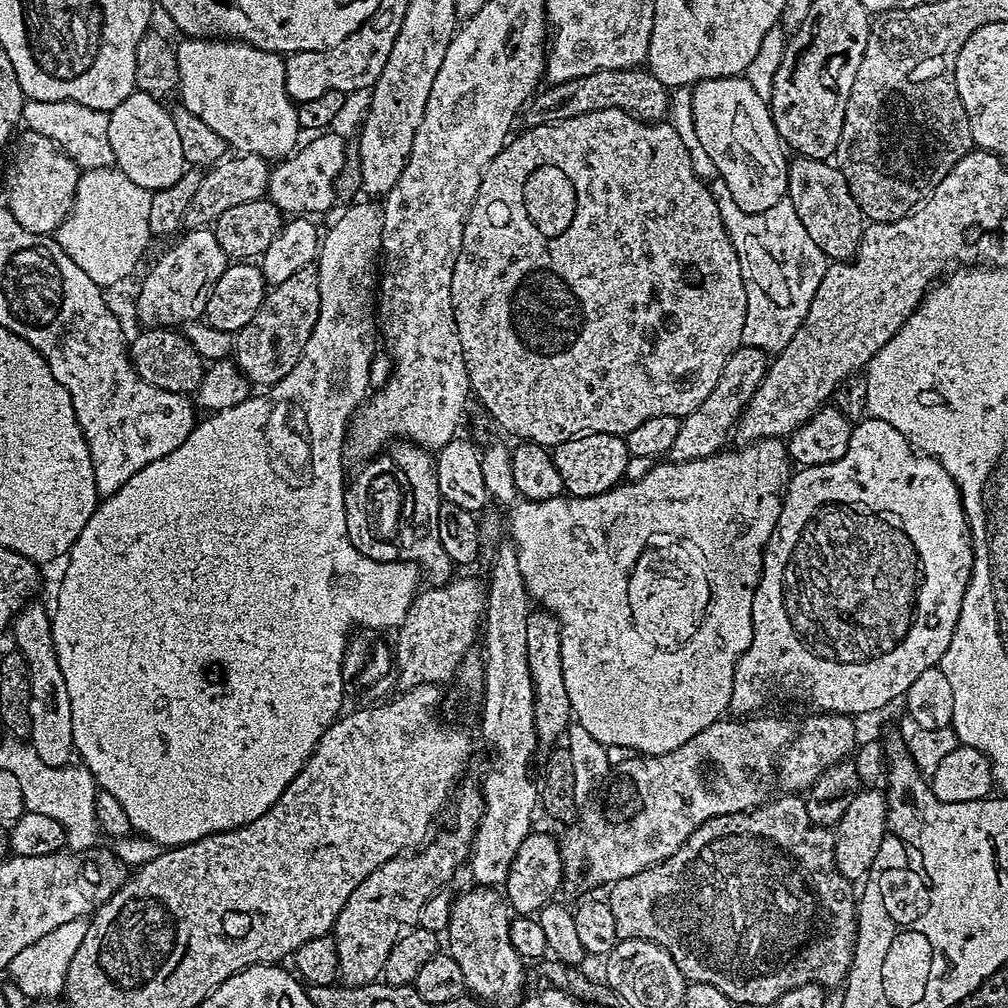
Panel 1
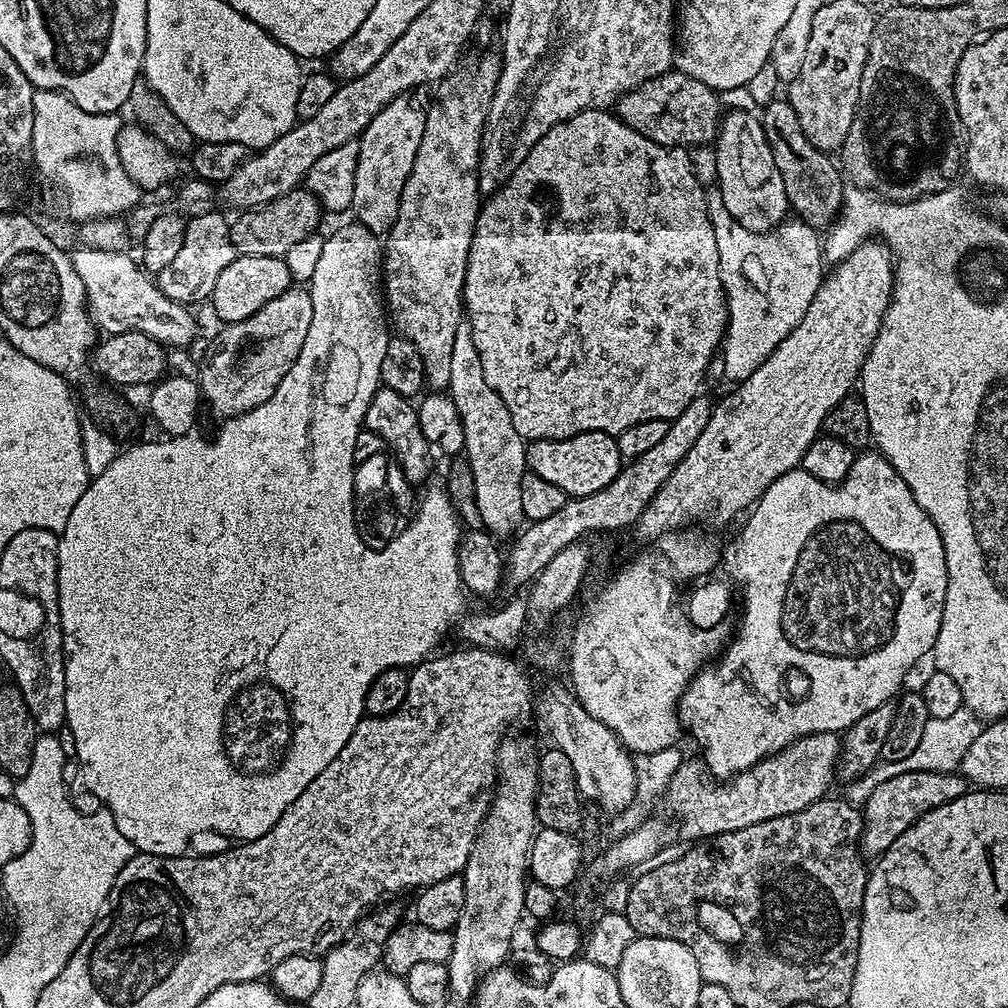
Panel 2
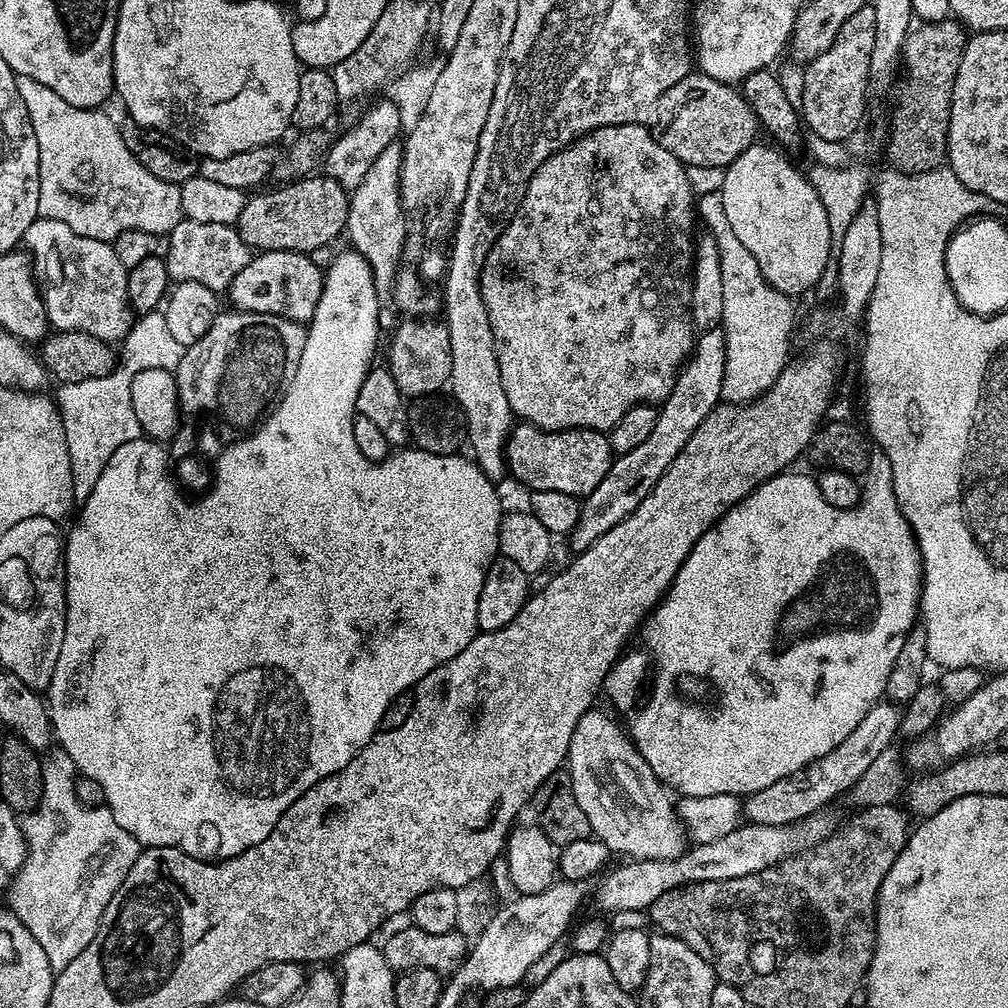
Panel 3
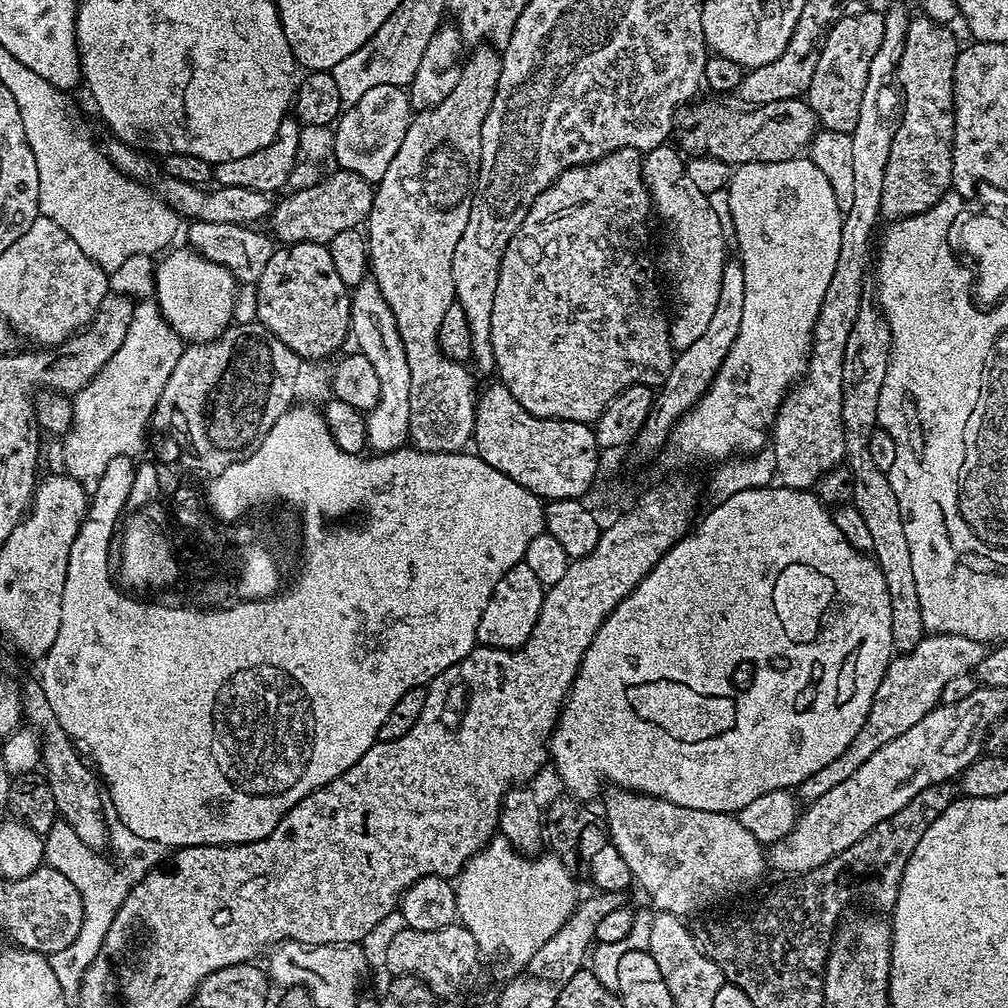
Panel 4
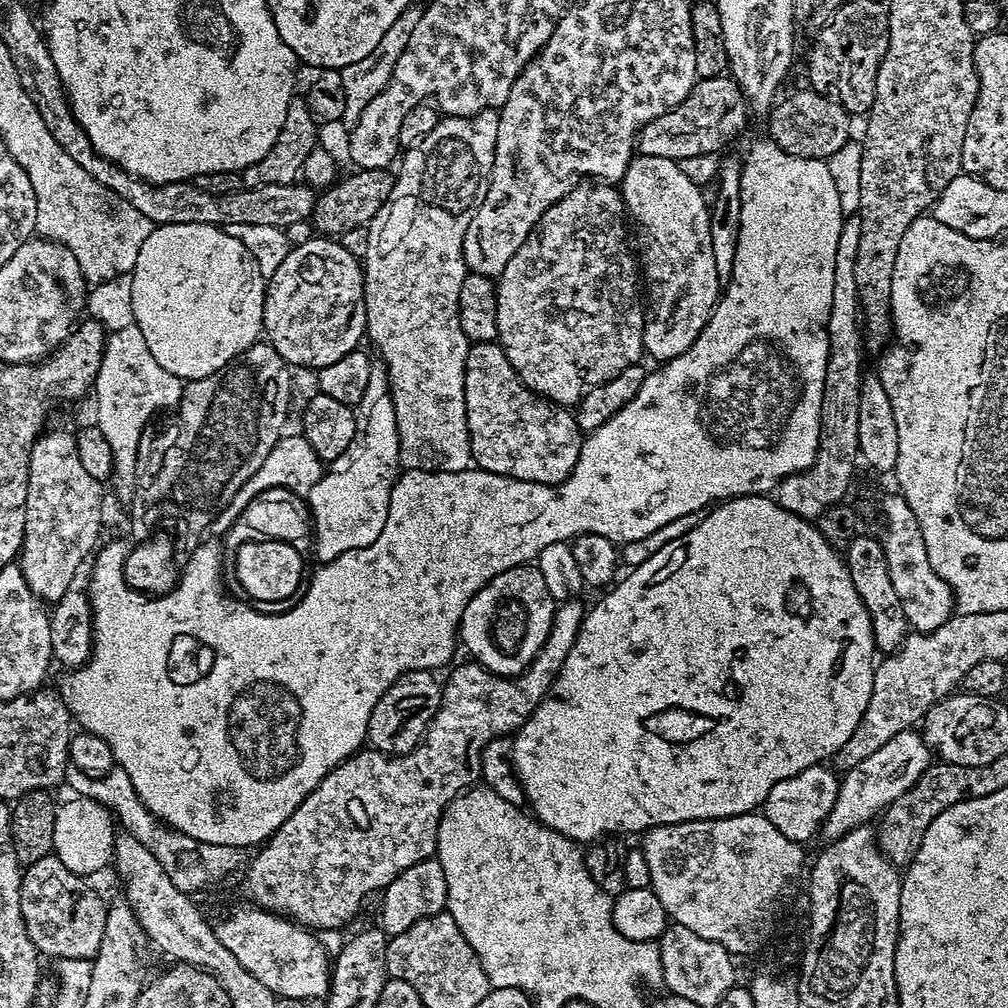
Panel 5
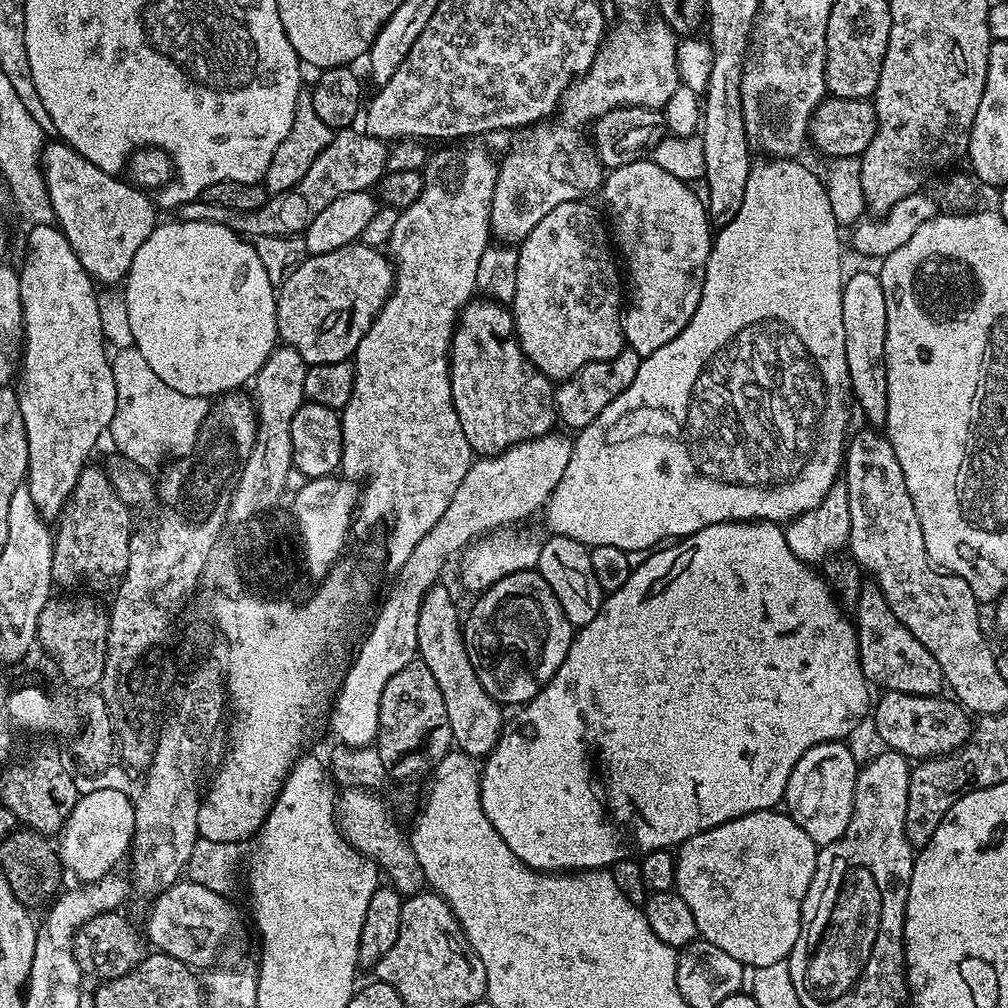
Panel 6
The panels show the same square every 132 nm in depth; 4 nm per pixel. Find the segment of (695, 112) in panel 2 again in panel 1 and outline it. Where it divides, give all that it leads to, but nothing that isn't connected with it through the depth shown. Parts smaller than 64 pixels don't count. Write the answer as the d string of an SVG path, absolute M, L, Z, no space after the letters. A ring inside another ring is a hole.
M619 68L618 70L598 70L570 82L551 84L533 95L522 112L522 124L525 129L537 124L553 124L566 118L578 118L578 114L590 114L594 110L622 110L635 120L660 122L669 115L669 89L658 82L652 73L640 68Z

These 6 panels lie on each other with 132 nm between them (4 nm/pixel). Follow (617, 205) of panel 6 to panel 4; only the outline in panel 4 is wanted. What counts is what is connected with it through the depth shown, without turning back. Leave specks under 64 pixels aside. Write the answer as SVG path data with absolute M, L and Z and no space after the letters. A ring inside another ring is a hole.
M662 143L657 148L651 148L643 153L642 163L644 184L652 198L655 219L657 216L664 227L664 249L660 252L660 260L658 256L658 268L663 279L664 276L668 279L668 288L672 291L668 333L673 349L681 350L705 333L717 309L726 261L726 241L722 234L722 222L718 222L718 217L714 215L708 193L698 190L698 186L690 182L685 157L675 147L668 147L667 143Z

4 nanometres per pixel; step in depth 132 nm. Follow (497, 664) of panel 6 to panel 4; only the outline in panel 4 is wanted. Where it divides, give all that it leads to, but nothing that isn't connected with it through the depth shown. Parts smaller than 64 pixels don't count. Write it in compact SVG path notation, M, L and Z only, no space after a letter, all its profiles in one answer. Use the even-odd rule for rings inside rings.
M525 562L508 568L494 586L482 610L482 618L476 631L477 641L486 648L521 648L534 630L536 619L542 610L545 591L538 576Z

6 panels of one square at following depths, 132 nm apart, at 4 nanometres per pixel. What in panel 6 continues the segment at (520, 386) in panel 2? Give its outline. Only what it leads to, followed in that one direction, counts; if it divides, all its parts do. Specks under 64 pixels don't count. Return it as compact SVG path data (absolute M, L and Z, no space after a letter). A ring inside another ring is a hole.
M584 200L562 202L562 206L554 206L554 210L550 210L550 214L546 214L546 218L542 218L542 222L538 222L538 226L534 226L528 237L518 244L518 290L514 290L510 305L512 321L516 324L516 339L528 361L553 382L568 380L582 370L582 366L595 360L606 362L626 346L622 288L620 292L622 272L614 255L605 217L601 216Z

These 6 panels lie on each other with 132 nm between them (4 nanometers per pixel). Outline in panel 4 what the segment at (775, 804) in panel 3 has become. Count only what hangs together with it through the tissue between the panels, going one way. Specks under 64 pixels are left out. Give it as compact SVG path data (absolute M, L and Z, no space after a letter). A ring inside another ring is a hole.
M933 632L926 634L922 642L914 646L914 650L893 658L888 663L883 682L878 686L862 730L858 730L854 742L850 742L850 746L846 746L846 750L842 750L842 754L838 754L838 758L830 762L830 766L822 766L818 774L810 774L810 778L800 783L799 799L811 802L822 798L822 794L834 790L834 786L841 782L846 782L846 778L850 778L850 774L854 774L854 770L858 770L858 766L862 766L862 762L866 762L870 754L874 754L874 750L886 746L886 742L898 738L898 734L906 734L906 730L910 730L914 722L922 722L922 718L926 718L926 714L930 714L930 710L940 704L940 695L946 682L950 682L950 678L958 678L958 674L976 669L978 662L982 662L985 651L986 645L980 640L966 638L962 634Z

